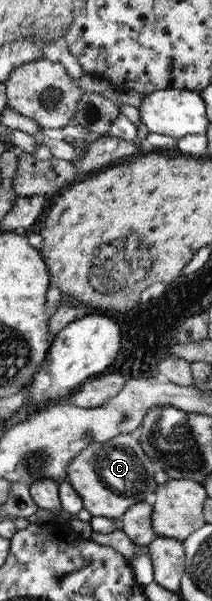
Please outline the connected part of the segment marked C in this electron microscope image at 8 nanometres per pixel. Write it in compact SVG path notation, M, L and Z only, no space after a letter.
M121 434L106 443L90 444L76 460L69 464L67 482L75 489L77 495L81 496L83 507L91 515L109 520L120 519L133 504L150 500L154 495L158 487L154 481L157 469L152 461L145 456L143 448L139 446L139 440L134 439L131 434Z

